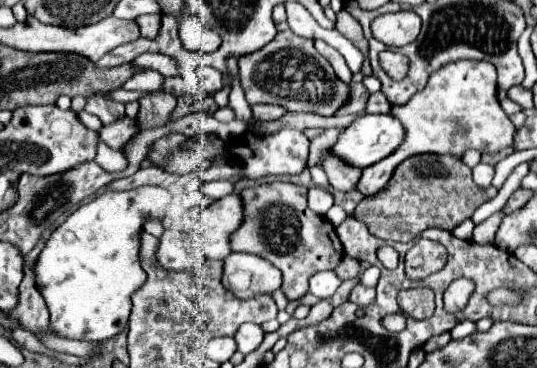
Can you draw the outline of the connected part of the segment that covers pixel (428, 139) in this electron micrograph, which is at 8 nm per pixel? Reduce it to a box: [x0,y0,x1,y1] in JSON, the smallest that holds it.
[356,59,516,195]

